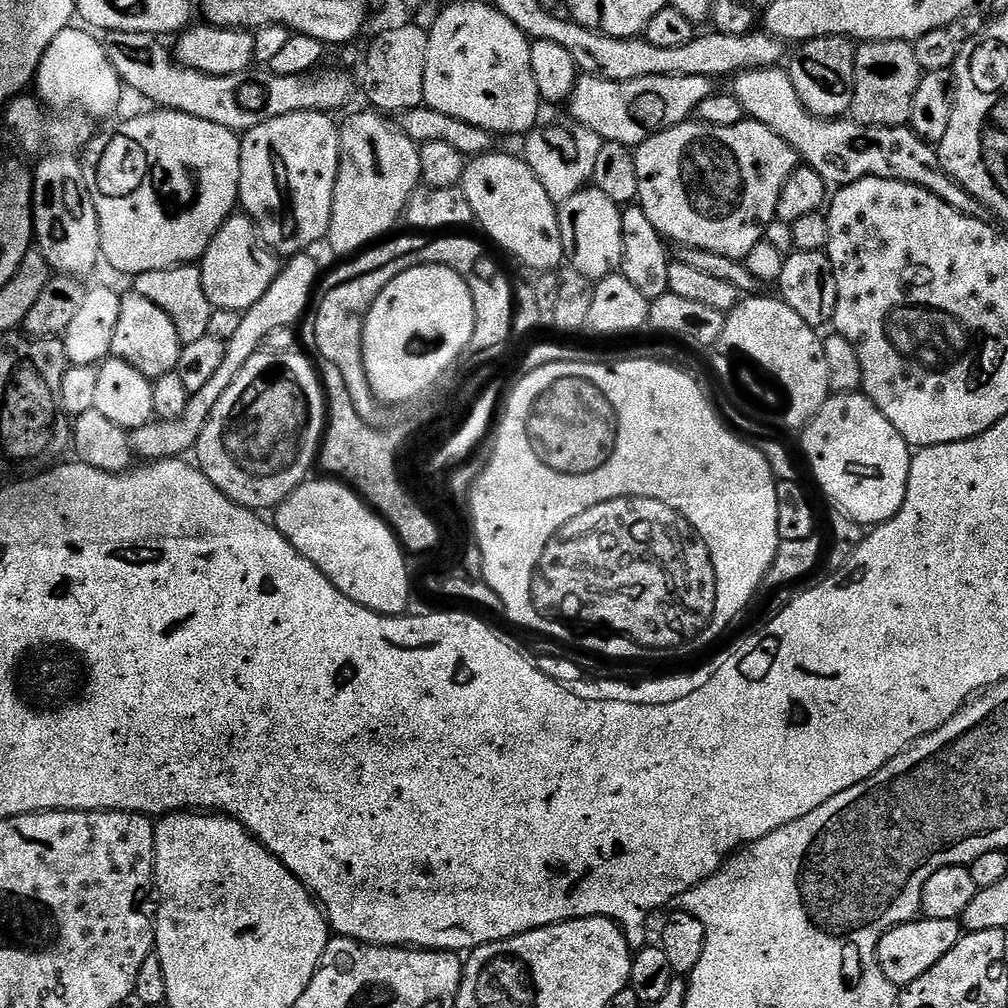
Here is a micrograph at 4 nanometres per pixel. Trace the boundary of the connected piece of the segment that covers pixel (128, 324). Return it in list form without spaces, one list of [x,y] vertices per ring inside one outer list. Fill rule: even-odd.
[[[134,290],[125,291],[121,295],[122,314],[118,322],[118,330],[114,330],[112,356],[117,360],[130,362],[134,370],[138,370],[149,380],[156,381],[167,372],[175,372],[180,367],[180,355],[184,345],[180,342],[180,335],[170,320],[170,314],[162,310],[162,306],[154,306],[150,298],[142,298]]]

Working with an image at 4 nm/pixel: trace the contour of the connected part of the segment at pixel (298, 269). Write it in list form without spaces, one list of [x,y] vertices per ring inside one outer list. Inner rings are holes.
[[[312,254],[293,256],[281,267],[280,275],[272,283],[270,290],[266,290],[266,294],[262,294],[262,298],[258,298],[258,302],[254,302],[254,306],[250,306],[248,311],[243,313],[242,323],[238,326],[234,338],[225,343],[222,366],[218,366],[214,378],[210,378],[210,382],[206,382],[202,390],[189,395],[186,410],[173,420],[153,418],[147,424],[131,429],[132,451],[139,459],[141,456],[141,461],[175,460],[195,449],[202,430],[206,430],[210,414],[214,414],[214,406],[218,406],[218,398],[222,398],[222,394],[226,394],[226,390],[234,386],[234,378],[242,374],[242,366],[246,366],[246,362],[250,362],[250,358],[254,358],[254,354],[265,347],[268,336],[284,328],[291,329],[296,326],[300,315],[309,311],[318,287],[318,277],[321,275],[319,272],[320,268]]]

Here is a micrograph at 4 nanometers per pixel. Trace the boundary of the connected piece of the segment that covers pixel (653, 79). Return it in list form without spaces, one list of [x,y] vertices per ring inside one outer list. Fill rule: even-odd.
[[[584,74],[577,79],[572,92],[570,116],[582,126],[594,130],[601,141],[639,146],[651,136],[685,123],[696,108],[712,96],[712,84],[714,80],[710,76],[651,76],[634,78],[630,82],[614,82]]]

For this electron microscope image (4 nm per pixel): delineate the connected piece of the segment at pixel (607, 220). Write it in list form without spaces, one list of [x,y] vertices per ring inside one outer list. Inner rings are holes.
[[[595,186],[585,187],[583,192],[574,194],[565,204],[559,205],[560,233],[564,243],[564,255],[567,263],[574,270],[586,274],[594,282],[617,271],[622,262],[622,218],[621,205],[610,202],[606,194],[602,194]]]

